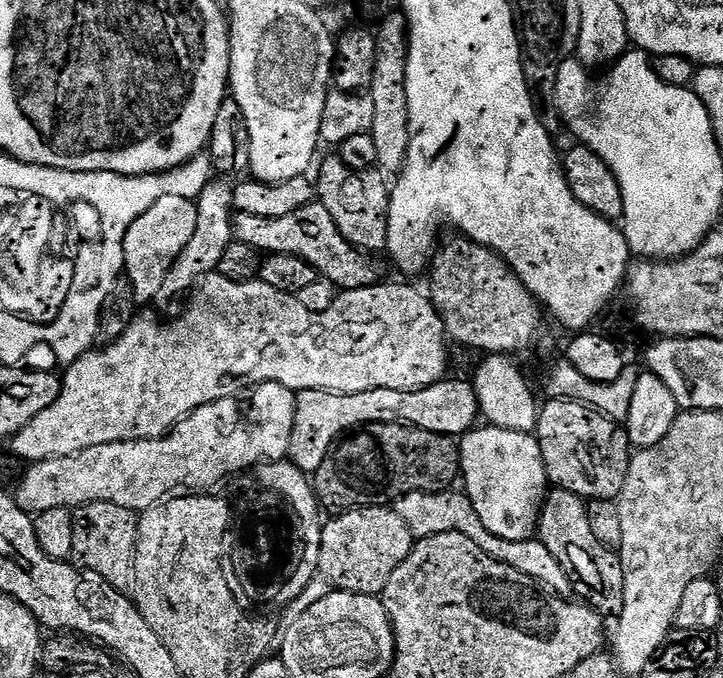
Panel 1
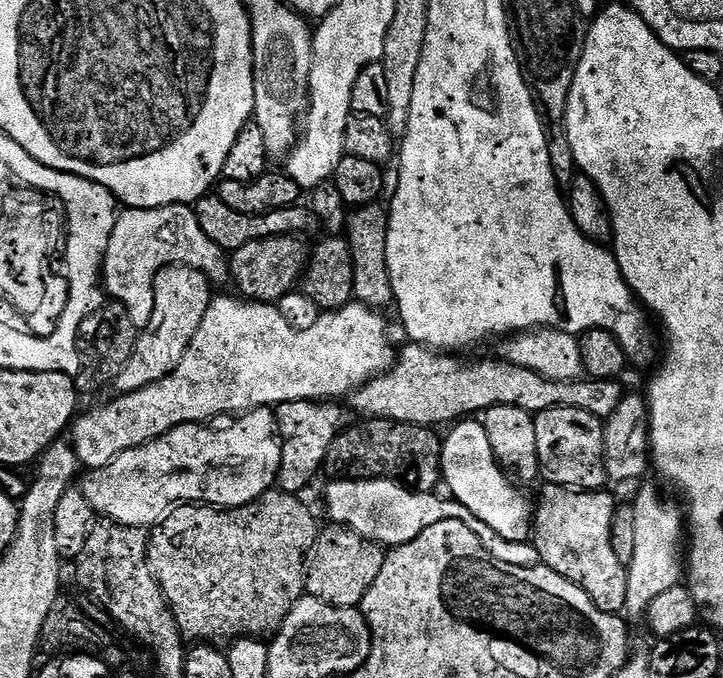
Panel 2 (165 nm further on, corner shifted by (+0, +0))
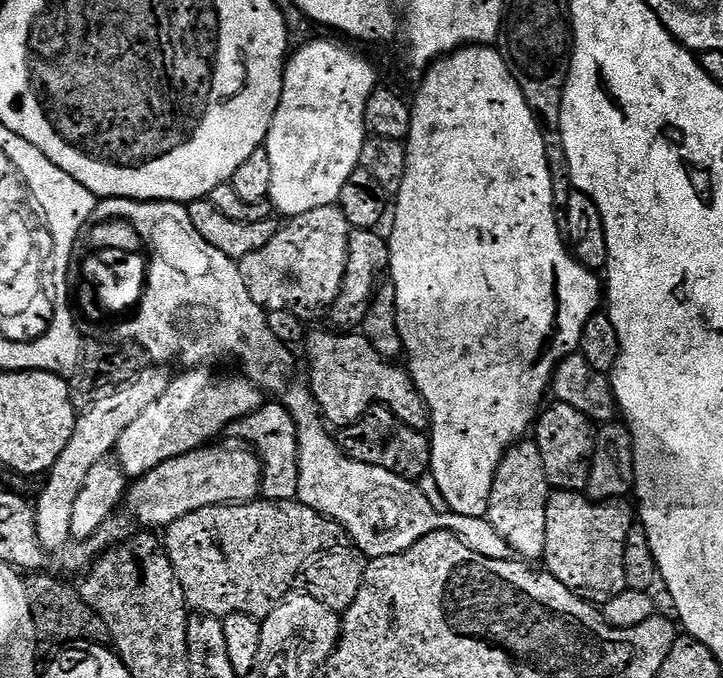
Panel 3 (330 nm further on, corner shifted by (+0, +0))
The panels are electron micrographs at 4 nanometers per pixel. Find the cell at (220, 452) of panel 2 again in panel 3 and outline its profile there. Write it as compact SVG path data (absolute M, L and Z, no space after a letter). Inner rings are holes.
M244 446L212 447L196 448L178 458L170 458L170 462L162 462L162 466L133 479L126 493L127 515L145 529L164 530L194 510L216 504L246 504L257 499L260 496L259 456Z

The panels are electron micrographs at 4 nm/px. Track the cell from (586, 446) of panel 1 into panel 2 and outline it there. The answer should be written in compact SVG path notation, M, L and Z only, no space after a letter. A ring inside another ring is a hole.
M555 408L535 413L540 476L547 483L577 490L600 490L609 483L604 465L604 424L586 410Z

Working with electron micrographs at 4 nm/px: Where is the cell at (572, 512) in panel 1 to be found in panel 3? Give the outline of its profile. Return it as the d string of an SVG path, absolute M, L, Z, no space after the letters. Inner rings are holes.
M553 491L546 506L546 546L542 557L543 567L562 586L566 586L577 596L597 606L618 598L618 594L628 591L626 582L626 538L634 523L634 508L627 499L589 500L578 492Z

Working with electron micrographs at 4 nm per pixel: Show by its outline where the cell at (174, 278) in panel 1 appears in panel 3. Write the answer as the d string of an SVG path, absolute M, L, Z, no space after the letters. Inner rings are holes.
M145 366L125 384L115 385L111 390L97 395L100 397L97 400L95 397L77 415L74 434L70 434L70 442L66 442L66 450L58 454L58 462L54 462L54 466L46 474L48 485L41 490L40 497L34 500L36 537L45 550L60 547L63 549L69 543L70 517L78 493L82 491L86 473L97 462L106 459L115 449L118 438L122 436L122 430L131 426L152 403L158 402L158 398L166 394L170 379L168 371L169 369L164 366Z

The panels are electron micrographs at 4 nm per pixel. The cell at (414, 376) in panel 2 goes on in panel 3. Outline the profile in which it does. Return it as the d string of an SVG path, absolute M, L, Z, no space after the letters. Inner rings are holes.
M316 332L307 337L308 380L316 407L333 429L339 430L359 420L369 408L383 406L406 426L427 433L430 428L428 407L403 367L383 360L363 334ZM312 336L312 337L311 337ZM400 367L400 368L396 368ZM312 383L312 384L311 384ZM329 420L329 421L328 421ZM332 424L333 425L332 425Z

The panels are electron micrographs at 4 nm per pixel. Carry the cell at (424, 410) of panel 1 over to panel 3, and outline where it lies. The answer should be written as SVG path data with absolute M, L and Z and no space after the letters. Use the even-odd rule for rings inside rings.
M265 402L260 405L257 412L251 412L249 416L242 417L241 420L234 424L228 425L226 429L227 435L232 435L233 441L239 442L241 445L247 446L251 451L255 452L260 458L260 496L266 500L277 500L278 502L286 502L287 500L296 500L296 491L298 490L298 442L296 441L296 424L292 420L288 409L283 403Z

